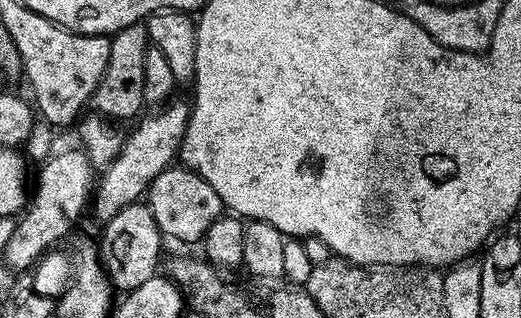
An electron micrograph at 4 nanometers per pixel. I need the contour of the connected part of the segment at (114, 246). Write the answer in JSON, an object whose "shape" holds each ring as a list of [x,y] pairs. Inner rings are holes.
{"shape":[[[137,202],[126,206],[126,210],[118,210],[118,214],[114,214],[103,228],[104,237],[98,241],[99,259],[113,289],[121,288],[121,293],[127,294],[157,275],[162,237],[147,203]]]}

